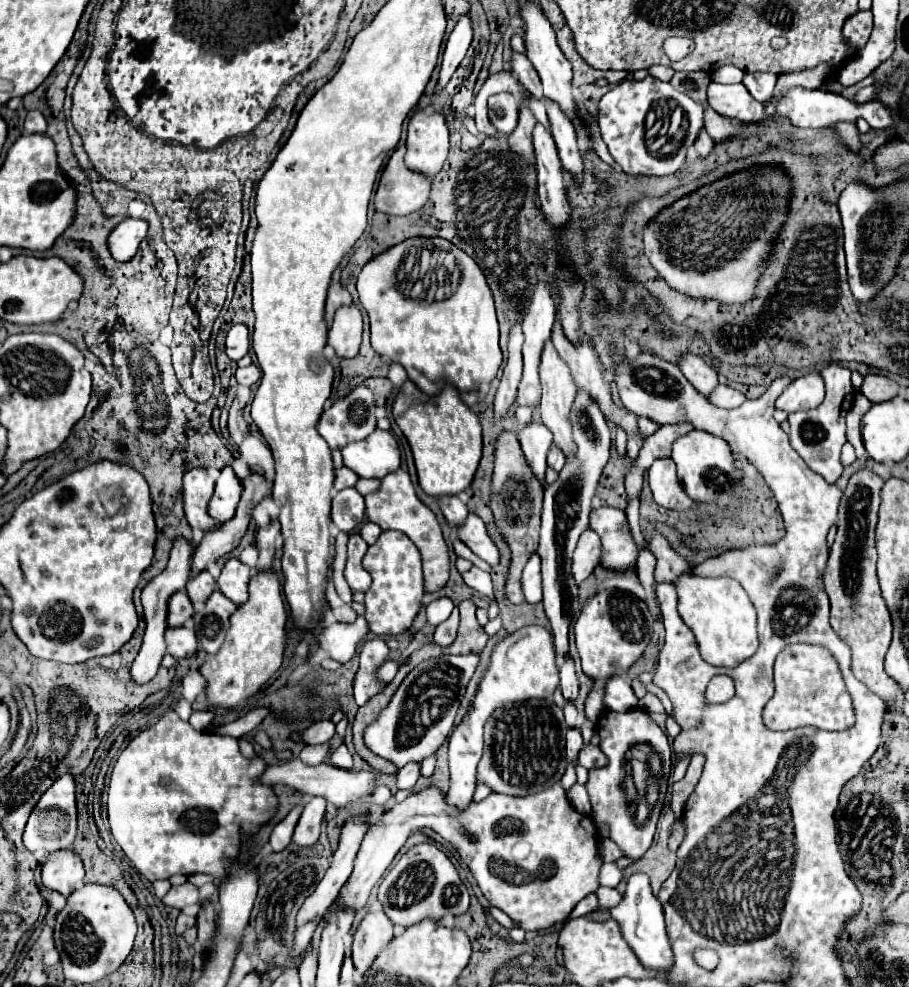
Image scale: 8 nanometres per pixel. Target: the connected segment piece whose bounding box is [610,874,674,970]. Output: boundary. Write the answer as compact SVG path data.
M632 874L626 880L626 894L620 902L620 906L610 910L610 916L620 922L622 926L622 934L626 938L626 942L630 944L630 948L636 952L636 956L640 958L640 962L646 968L652 970L664 970L672 964L674 954L668 942L668 934L666 934L666 926L664 926L664 914L662 914L662 906L656 900L656 896L650 890L650 882L646 874Z

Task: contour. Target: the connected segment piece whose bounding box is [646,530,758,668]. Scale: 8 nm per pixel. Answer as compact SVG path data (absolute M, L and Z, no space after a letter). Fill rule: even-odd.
M652 530L646 538L646 550L650 550L656 558L654 580L672 582L676 586L678 614L684 624L694 632L698 650L708 664L732 668L758 650L756 610L738 582L734 582L732 578L702 578L692 574L694 566L686 558L676 554L658 530Z

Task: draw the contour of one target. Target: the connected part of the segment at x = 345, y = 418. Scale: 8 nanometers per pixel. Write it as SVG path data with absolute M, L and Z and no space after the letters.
M360 384L346 398L324 410L318 422L318 432L332 450L340 450L346 444L358 442L372 434L376 428L374 410L376 406L372 392Z

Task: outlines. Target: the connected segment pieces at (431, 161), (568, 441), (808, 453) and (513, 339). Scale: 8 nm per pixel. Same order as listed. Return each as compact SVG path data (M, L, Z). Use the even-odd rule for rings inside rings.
M416 110L408 122L406 166L426 176L436 176L448 156L448 126L442 114Z
M546 342L544 350L542 350L542 358L540 358L540 382L542 382L542 402L540 402L540 414L542 414L542 422L550 428L550 432L554 434L554 442L564 450L564 454L574 452L574 442L572 442L572 434L570 434L570 422L568 422L568 414L574 402L574 380L570 376L570 368L566 366L566 362L558 356L556 348L552 346L552 342Z
M836 362L824 366L820 370L820 376L824 378L824 384L826 384L826 398L814 410L802 410L802 412L788 414L790 444L802 456L802 460L808 464L810 470L820 474L826 482L836 482L842 474L840 450L846 444L844 416L846 416L846 410L852 406L854 388L850 384L850 370L836 364Z
M514 324L508 336L508 362L494 402L494 410L498 416L506 416L506 412L510 410L516 398L520 378L522 378L522 326Z

